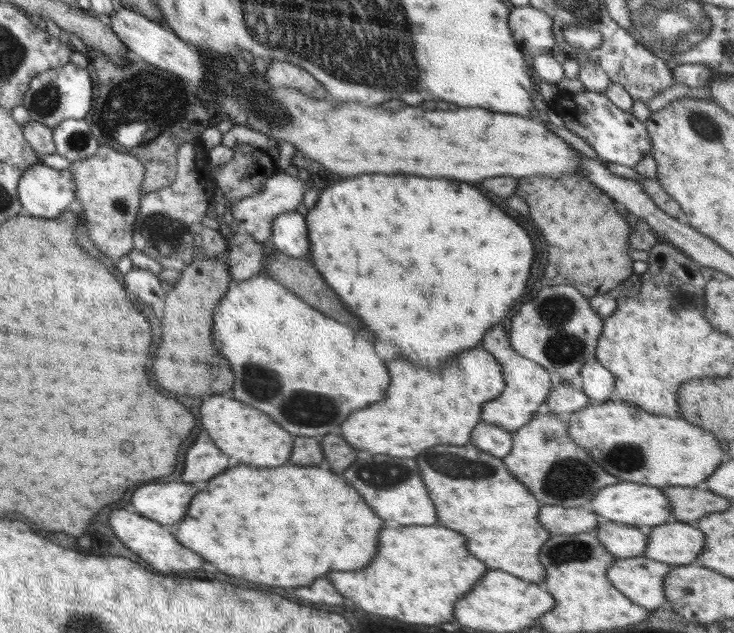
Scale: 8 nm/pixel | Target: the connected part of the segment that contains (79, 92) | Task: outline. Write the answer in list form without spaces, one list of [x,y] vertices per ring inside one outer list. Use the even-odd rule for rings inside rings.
[[[70,62],[64,66],[52,68],[48,72],[38,74],[31,82],[28,90],[26,90],[23,98],[23,104],[32,121],[45,124],[50,128],[55,128],[62,120],[84,118],[90,108],[92,108],[92,78],[88,68],[78,68]]]

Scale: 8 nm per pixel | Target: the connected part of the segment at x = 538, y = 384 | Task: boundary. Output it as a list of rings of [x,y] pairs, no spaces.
[[[492,328],[492,330],[488,330],[488,334],[480,342],[482,347],[492,353],[492,356],[496,357],[498,363],[502,365],[502,373],[504,373],[504,381],[506,381],[506,388],[502,394],[489,403],[483,404],[480,420],[515,432],[528,424],[532,415],[537,414],[538,406],[542,406],[546,402],[552,384],[550,383],[550,373],[546,368],[536,361],[516,353],[516,349],[510,345],[508,334],[509,331],[506,328]]]

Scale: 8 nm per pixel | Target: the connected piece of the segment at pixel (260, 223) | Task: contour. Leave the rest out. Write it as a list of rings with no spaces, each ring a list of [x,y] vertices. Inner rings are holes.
[[[282,171],[274,174],[273,178],[265,183],[264,188],[256,196],[246,196],[246,198],[239,200],[238,204],[230,206],[234,217],[234,226],[238,224],[242,232],[252,235],[258,242],[268,244],[276,216],[279,216],[282,212],[296,211],[296,208],[302,203],[304,194],[313,188],[316,189],[314,180],[298,180],[298,178]]]

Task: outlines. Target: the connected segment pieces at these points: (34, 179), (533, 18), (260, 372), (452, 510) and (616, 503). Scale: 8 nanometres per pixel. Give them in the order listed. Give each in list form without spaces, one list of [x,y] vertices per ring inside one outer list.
[[[37,162],[22,173],[17,193],[23,214],[58,218],[76,200],[75,177],[68,169],[56,170]]]
[[[529,4],[511,9],[508,26],[521,52],[530,58],[551,52],[556,43],[552,17]]]
[[[258,275],[231,285],[214,310],[212,343],[232,364],[236,376],[234,398],[268,412],[294,436],[340,435],[342,422],[370,402],[384,400],[390,384],[384,354],[376,342],[308,305],[270,275]]]
[[[469,442],[464,446],[440,446],[440,448],[428,448],[418,458],[418,468],[424,476],[426,489],[430,492],[436,512],[440,516],[438,524],[445,528],[456,530],[468,538],[468,550],[488,564],[490,568],[512,573],[532,583],[544,583],[546,571],[538,560],[540,548],[545,546],[546,540],[550,540],[550,531],[543,528],[539,521],[539,512],[542,505],[540,501],[528,491],[528,487],[518,481],[504,461],[500,457],[484,452]]]
[[[618,482],[602,488],[588,504],[583,506],[587,511],[592,511],[606,521],[614,521],[634,525],[635,527],[658,526],[672,520],[672,503],[663,492],[663,489],[644,484],[630,484],[630,482]]]

